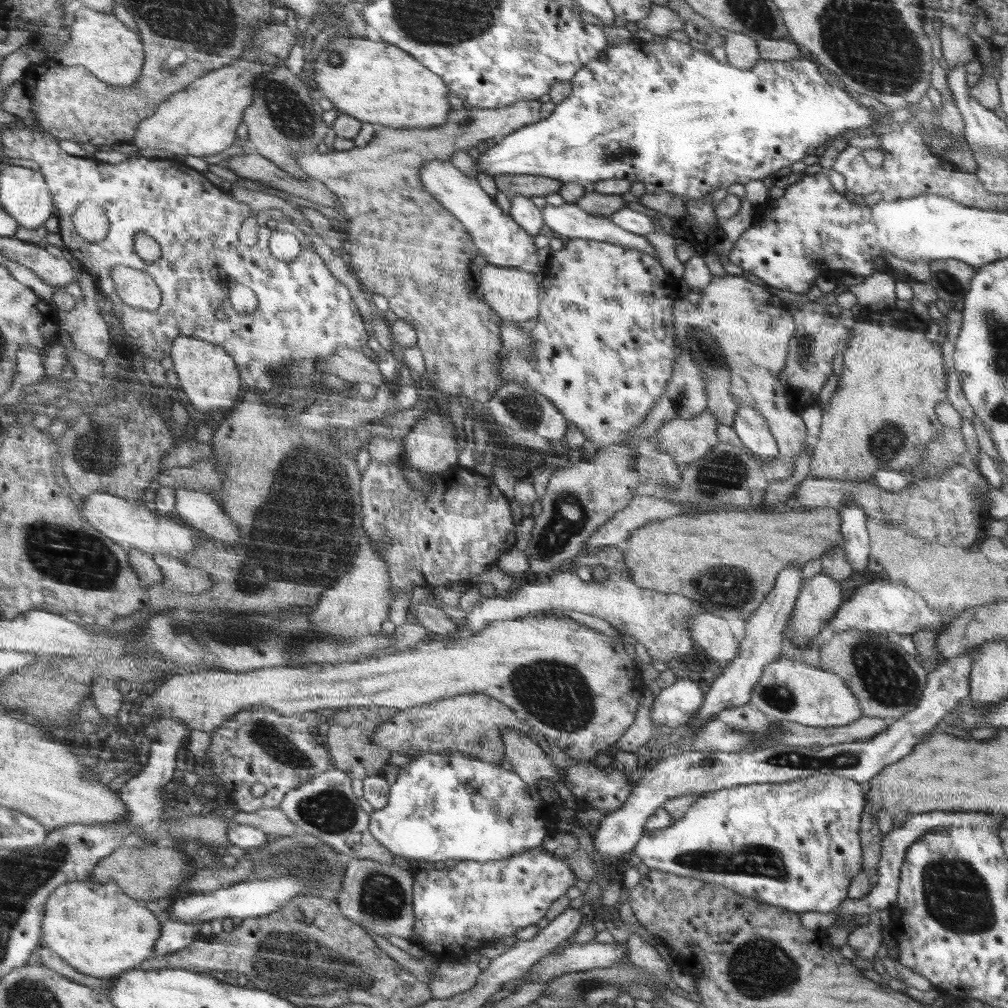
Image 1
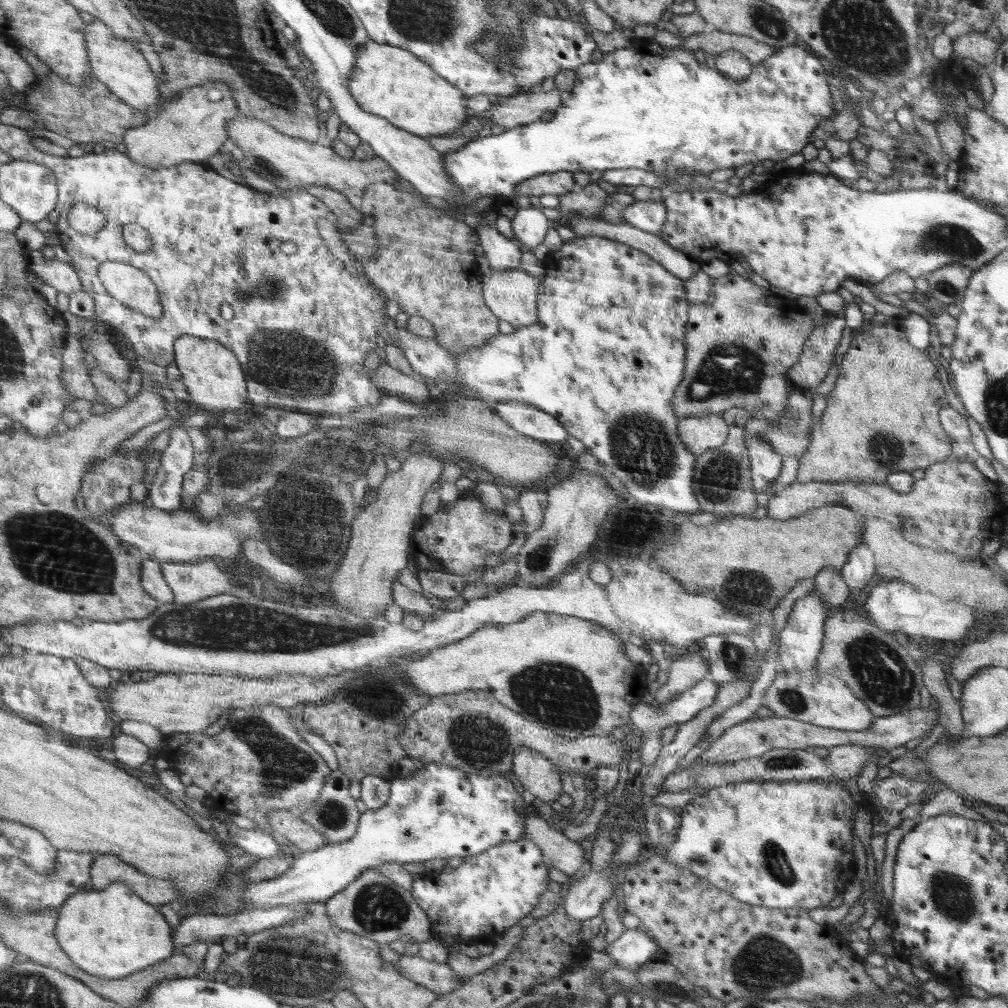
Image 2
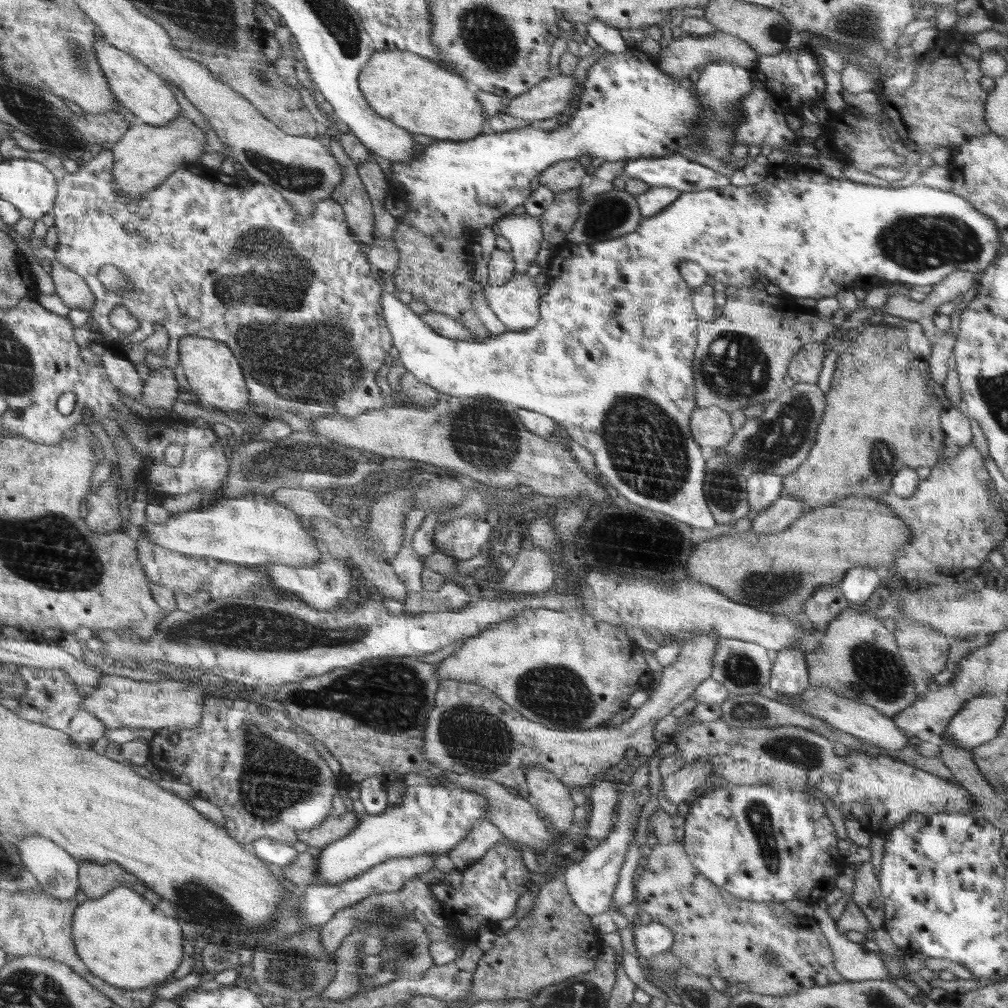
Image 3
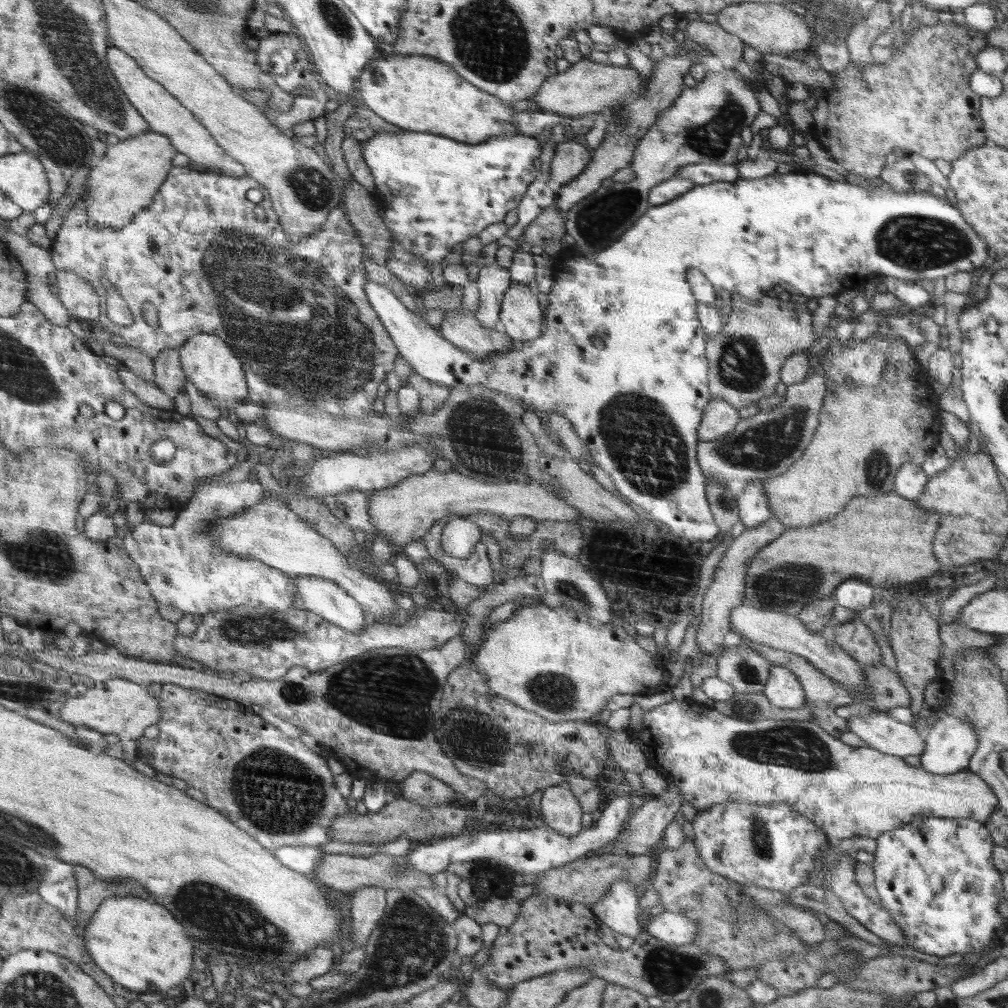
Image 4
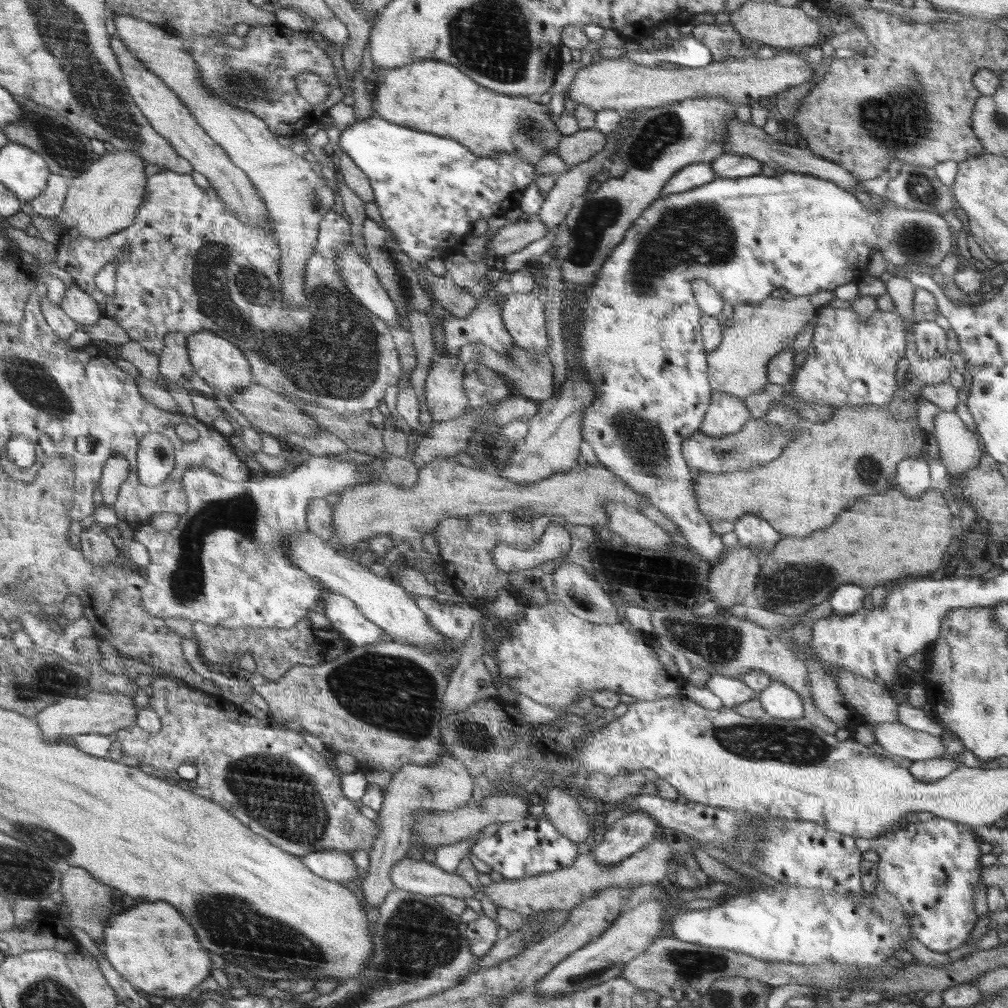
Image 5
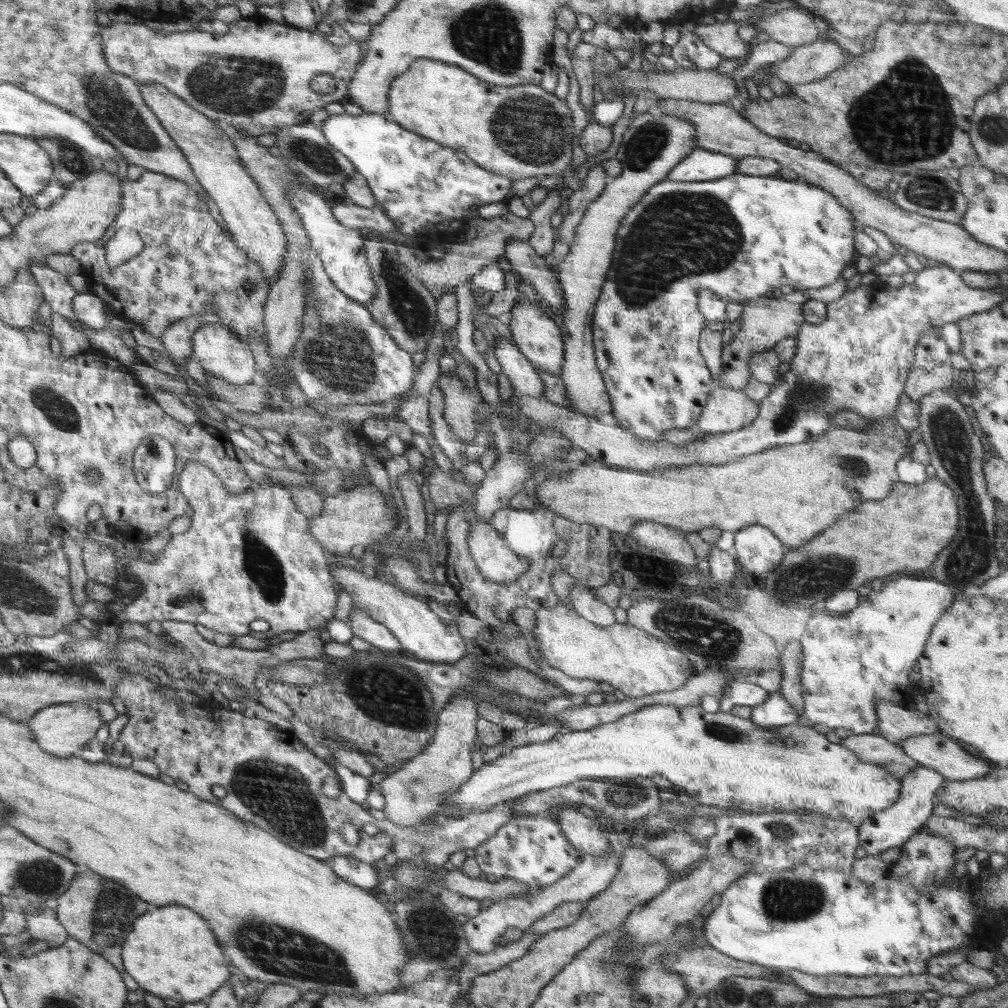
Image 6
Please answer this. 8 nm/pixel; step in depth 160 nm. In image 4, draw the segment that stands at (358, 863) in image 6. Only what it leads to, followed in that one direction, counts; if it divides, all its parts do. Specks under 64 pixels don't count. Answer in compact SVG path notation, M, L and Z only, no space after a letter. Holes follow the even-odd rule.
M281 846L272 850L273 855L288 868L305 875L313 875L313 870L321 863L321 858L325 855L319 846Z

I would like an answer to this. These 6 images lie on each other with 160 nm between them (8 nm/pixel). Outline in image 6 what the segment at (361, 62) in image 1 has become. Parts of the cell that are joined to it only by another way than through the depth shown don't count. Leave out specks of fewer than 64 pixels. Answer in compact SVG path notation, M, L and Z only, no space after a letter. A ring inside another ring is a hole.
M431 58L418 59L409 70L398 75L389 88L389 110L387 117L397 121L404 128L428 137L450 148L460 148L476 164L490 172L502 173L511 180L537 176L562 174L572 162L572 122L570 110L564 100L548 93L540 84L517 84L498 86L480 80L455 64L448 64Z

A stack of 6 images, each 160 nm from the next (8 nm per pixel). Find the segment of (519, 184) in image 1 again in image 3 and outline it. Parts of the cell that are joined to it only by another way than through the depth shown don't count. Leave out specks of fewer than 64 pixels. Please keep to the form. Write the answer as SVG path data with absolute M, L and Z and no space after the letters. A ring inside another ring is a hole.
M573 158L551 164L546 171L538 175L538 180L540 185L557 194L570 189L578 189L584 176L586 176L586 169L580 164L578 158Z

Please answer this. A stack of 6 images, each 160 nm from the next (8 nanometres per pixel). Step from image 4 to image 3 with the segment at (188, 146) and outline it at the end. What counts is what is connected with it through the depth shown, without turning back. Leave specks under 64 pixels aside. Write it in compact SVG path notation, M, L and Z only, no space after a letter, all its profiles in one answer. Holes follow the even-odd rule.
M100 37L94 42L93 48L96 50L97 60L104 70L109 88L112 89L114 97L124 106L127 112L130 112L136 122L149 125L165 125L177 118L178 104L170 88L166 86L167 82L162 80L152 69L148 68L142 61L133 57L130 53L108 44L104 37Z

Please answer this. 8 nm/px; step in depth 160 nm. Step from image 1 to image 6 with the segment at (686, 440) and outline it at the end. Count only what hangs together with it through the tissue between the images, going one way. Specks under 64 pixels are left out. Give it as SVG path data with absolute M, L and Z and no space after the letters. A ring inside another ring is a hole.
M717 387L704 406L696 429L704 433L734 432L749 426L760 414L760 405L744 390Z

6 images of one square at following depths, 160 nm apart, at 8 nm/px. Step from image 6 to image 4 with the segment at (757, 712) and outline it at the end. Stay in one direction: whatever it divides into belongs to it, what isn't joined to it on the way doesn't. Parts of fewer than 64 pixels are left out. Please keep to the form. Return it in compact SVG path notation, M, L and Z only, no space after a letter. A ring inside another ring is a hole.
M771 667L763 693L774 706L780 708L798 708L806 702L798 677L786 667Z

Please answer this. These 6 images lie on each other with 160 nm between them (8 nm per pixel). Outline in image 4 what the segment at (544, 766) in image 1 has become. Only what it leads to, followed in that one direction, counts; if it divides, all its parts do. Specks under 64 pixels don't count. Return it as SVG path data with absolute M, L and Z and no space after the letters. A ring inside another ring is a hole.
M564 785L543 788L540 806L544 815L541 822L556 832L574 836L582 830L578 800L570 790L564 790Z

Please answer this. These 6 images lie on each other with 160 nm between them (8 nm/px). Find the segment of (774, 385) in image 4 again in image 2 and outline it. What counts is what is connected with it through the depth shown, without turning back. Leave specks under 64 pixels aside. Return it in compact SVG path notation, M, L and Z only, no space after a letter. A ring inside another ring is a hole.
M730 270L728 274L713 280L714 302L690 305L685 334L684 378L673 394L673 411L677 417L696 417L721 414L723 410L738 407L747 410L752 417L773 422L785 414L789 394L786 391L788 372L800 358L809 334L816 321L798 312L782 314L774 296L753 283L742 271Z

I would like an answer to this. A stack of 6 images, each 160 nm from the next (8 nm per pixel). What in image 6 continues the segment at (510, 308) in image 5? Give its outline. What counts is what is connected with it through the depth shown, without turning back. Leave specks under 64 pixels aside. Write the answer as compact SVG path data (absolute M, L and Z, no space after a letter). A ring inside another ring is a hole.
M520 297L519 301L513 304L513 309L510 311L508 327L511 330L513 342L535 369L561 376L561 370L564 368L565 362L564 338L560 336L558 326L540 310L538 303Z

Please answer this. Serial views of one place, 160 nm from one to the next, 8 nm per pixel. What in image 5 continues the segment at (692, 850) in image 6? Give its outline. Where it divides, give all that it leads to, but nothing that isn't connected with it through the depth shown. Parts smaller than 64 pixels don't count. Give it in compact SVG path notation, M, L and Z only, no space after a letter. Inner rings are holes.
M660 839L649 842L636 851L629 858L613 865L599 865L591 853L578 856L577 862L569 867L557 870L545 875L526 877L525 879L504 879L501 882L493 882L483 886L483 890L496 907L504 907L524 918L532 913L545 910L562 909L570 911L577 904L588 900L601 890L613 886L640 886L641 884L654 884L660 882L667 873L675 867L676 858L672 858L672 850L666 842ZM400 859L392 869L389 877L394 888L406 892L420 893L424 896L438 897L441 894L465 899L475 897L474 890L456 872L446 872L434 863L409 859Z

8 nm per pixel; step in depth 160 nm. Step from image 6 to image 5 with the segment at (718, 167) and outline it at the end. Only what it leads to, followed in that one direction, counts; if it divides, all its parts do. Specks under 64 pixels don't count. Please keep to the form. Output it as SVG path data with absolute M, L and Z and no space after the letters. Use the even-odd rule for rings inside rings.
M694 162L681 168L668 183L665 184L661 196L668 196L675 192L684 192L691 188L713 181L715 172L711 169L711 162Z

